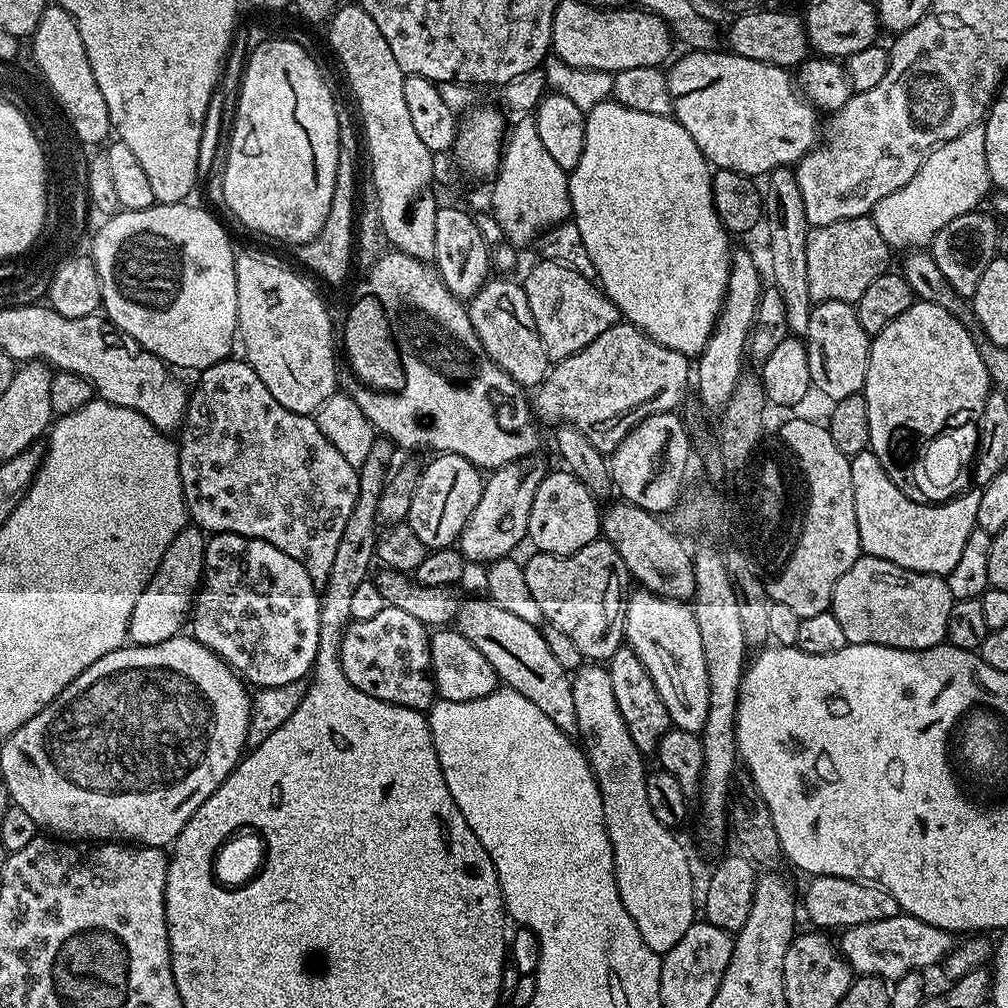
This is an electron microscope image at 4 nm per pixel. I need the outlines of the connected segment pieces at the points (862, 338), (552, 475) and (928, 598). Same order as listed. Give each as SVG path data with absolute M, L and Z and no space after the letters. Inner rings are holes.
M833 300L815 305L810 314L806 343L812 386L830 394L836 401L863 393L872 342L870 333L858 322L853 305Z
M567 470L549 471L542 478L530 506L530 522L527 539L532 540L536 552L545 552L551 556L569 556L582 546L590 546L602 532L602 508L595 496L578 478Z
M861 554L854 562L854 566L850 566L850 570L846 570L842 578L838 578L838 586L834 586L830 611L834 614L834 618L838 618L850 644L881 644L891 648L932 648L935 644L945 643L953 603L950 586L945 577L906 570L902 566L894 566L894 562Z

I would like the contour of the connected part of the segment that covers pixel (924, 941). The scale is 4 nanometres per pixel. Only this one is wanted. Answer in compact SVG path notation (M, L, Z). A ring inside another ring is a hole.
M903 914L882 918L882 922L866 922L862 926L845 928L839 936L840 954L857 977L877 976L887 982L900 980L907 972L924 972L935 964L939 965L954 947L953 933Z

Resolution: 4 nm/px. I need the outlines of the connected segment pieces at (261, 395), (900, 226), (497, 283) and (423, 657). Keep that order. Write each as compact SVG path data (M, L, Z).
M229 358L220 360L214 366L203 369L199 373L200 381L196 384L196 389L191 389L188 398L188 409L184 415L184 423L179 429L178 451L180 453L180 477L182 478L182 494L188 507L189 521L195 527L208 534L217 532L233 532L239 536L248 536L251 540L265 540L270 542L270 546L278 546L282 554L290 554L294 562L302 562L306 574L310 574L313 584L317 589L323 590L326 582L330 578L330 566L334 566L334 553L338 551L338 542L342 542L342 530L346 530L346 522L350 522L350 514L354 510L354 502L358 498L358 486L360 485L360 474L357 468L350 466L330 442L326 442L326 434L318 430L315 419L311 415L286 410L266 390L266 382L258 378L258 374L249 366L247 359Z
M983 123L970 126L958 138L932 149L922 166L894 194L882 198L871 210L878 234L886 238L889 249L920 250L931 245L932 239L946 226L967 212L977 211L989 195L990 181L986 166L986 130Z
M489 278L478 294L467 301L470 322L478 334L478 342L490 354L490 358L525 390L535 389L547 378L550 361L542 346L538 326L534 326L534 314L530 314L530 302L526 302L523 283L512 278Z
M385 606L382 614L374 618L349 623L340 643L342 670L362 694L427 713L438 700L436 682L432 678L429 639L429 629L418 622L418 618Z

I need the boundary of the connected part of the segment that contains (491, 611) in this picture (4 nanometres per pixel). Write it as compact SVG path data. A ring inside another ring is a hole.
M481 598L465 599L461 603L454 627L466 638L470 638L470 642L474 642L482 654L486 654L486 662L494 666L497 677L516 691L517 696L526 698L528 703L533 704L536 711L544 715L544 719L551 720L552 727L571 737L579 733L578 714L574 712L572 676L564 669L562 662L554 658L550 646L546 646L543 631L537 625L522 622L522 618L502 610L502 606Z

